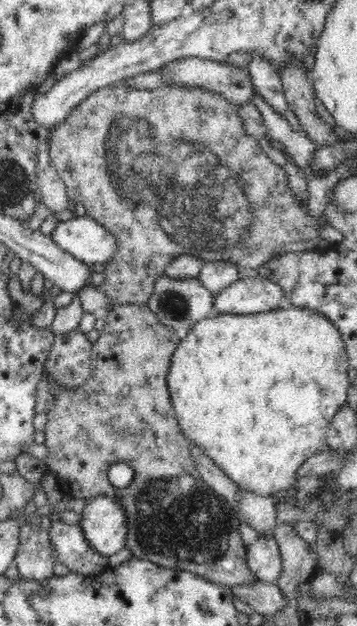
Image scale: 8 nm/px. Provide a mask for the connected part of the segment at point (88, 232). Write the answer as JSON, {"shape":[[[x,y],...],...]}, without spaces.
{"shape":[[[82,212],[67,221],[58,222],[51,236],[62,250],[72,254],[79,261],[87,263],[88,266],[92,266],[93,263],[110,262],[112,257],[115,257],[114,253],[118,251],[116,238],[110,233],[110,230]]]}

